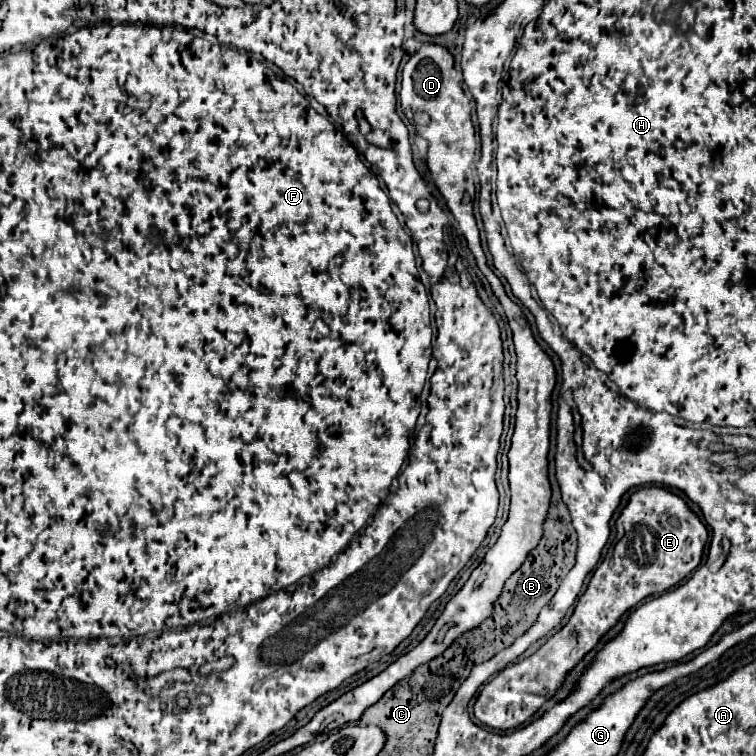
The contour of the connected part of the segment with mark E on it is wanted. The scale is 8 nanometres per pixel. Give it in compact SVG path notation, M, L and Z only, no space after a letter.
M645 487L633 493L615 525L615 545L595 569L567 625L551 635L531 657L507 665L483 685L475 703L475 717L483 725L501 731L523 725L543 707L547 699L555 695L555 691L565 683L567 673L591 649L595 649L599 639L615 627L625 611L649 595L663 593L679 585L701 563L707 529L699 517L689 511L685 501L667 489Z

